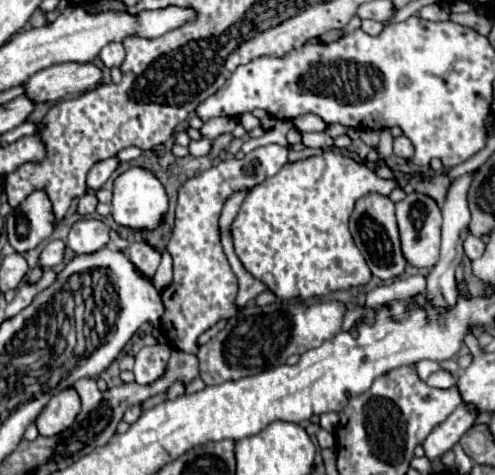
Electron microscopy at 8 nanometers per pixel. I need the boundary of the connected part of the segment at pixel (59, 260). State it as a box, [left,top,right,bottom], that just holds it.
[41,240,65,268]

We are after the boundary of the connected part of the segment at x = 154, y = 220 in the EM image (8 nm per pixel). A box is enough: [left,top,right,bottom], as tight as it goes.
[111,168,167,230]

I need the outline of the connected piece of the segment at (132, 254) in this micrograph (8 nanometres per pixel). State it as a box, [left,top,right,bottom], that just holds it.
[129,244,161,280]

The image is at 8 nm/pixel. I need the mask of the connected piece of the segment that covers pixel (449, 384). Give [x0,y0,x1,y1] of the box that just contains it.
[427,370,457,390]

